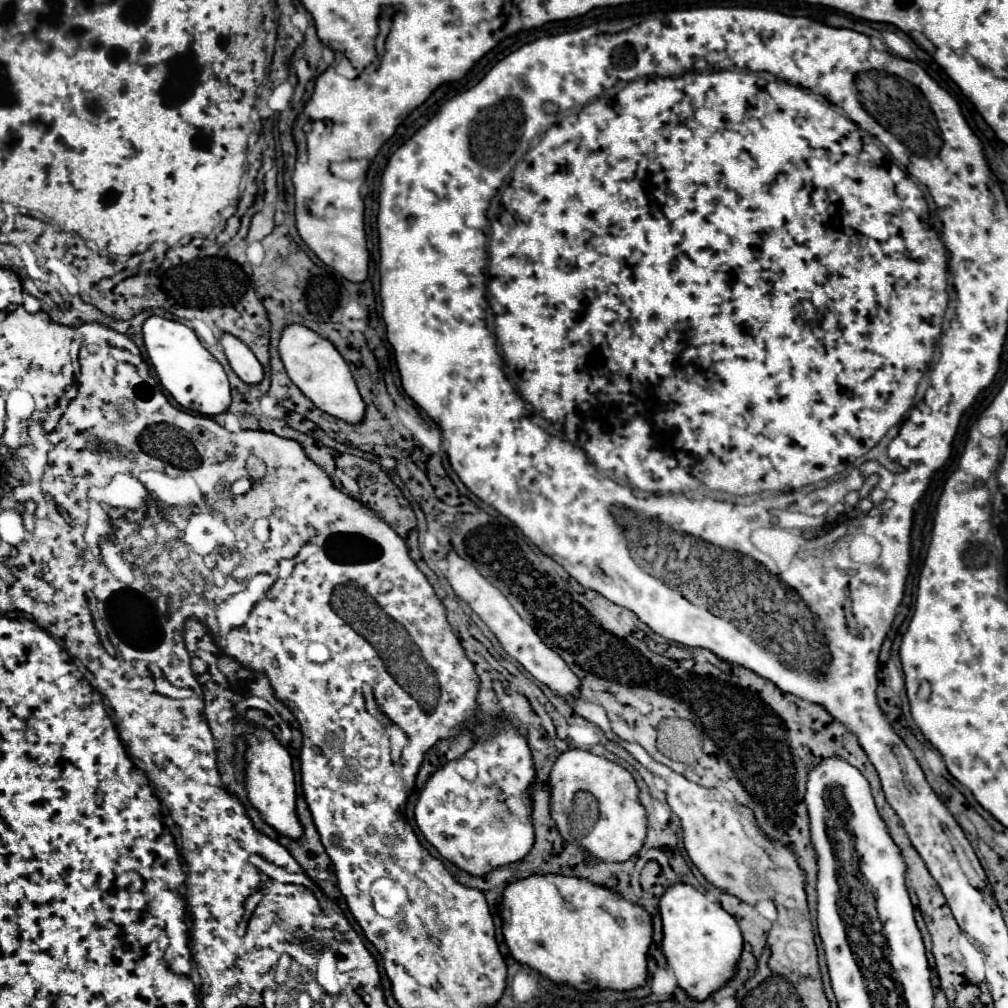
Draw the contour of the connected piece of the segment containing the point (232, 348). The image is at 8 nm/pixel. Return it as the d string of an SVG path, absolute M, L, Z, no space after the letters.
M222 334L220 344L226 352L226 358L232 366L232 370L238 374L240 380L244 380L246 384L260 384L262 382L262 364L258 362L258 358L252 354L252 350L238 340L232 334Z

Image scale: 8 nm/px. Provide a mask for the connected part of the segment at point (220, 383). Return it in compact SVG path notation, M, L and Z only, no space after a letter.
M150 316L142 324L142 336L148 360L152 362L160 384L182 408L204 416L216 416L228 410L230 406L228 376L222 364L200 344L192 328L162 316Z

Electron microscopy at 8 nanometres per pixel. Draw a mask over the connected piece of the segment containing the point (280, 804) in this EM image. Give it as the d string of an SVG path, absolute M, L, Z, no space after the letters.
M246 730L244 738L248 740L246 752L246 780L248 780L248 798L254 808L262 814L264 822L276 828L278 834L298 840L302 836L302 824L296 816L296 786L294 786L294 770L292 760L286 748L272 736L272 732L260 730Z

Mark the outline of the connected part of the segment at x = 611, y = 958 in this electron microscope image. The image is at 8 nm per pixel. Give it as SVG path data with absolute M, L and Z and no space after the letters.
M532 874L520 878L504 890L502 932L514 960L548 976L552 982L568 982L578 990L632 990L646 984L646 954L652 944L652 916L646 908L602 884L564 874Z

